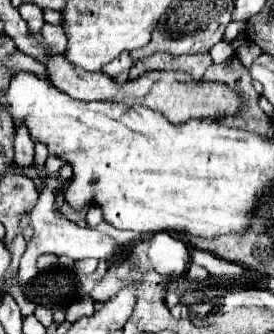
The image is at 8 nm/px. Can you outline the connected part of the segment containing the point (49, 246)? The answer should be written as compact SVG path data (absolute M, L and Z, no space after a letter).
M59 172L55 174L45 174L45 186L39 194L37 204L31 208L29 214L25 214L29 218L29 224L35 232L35 240L37 242L29 242L27 250L21 258L19 264L19 272L17 272L17 286L25 286L35 274L37 274L37 258L45 252L55 252L57 256L67 256L73 262L83 260L83 258L97 258L97 260L109 260L115 256L115 252L119 250L117 242L113 242L109 236L97 232L95 228L81 228L79 224L71 222L69 218L65 218L57 208L55 208L55 190L59 184Z

